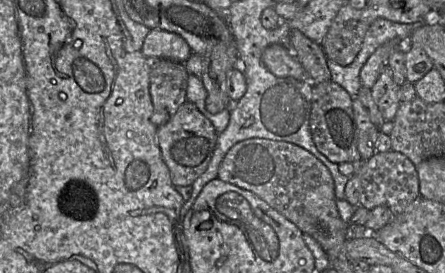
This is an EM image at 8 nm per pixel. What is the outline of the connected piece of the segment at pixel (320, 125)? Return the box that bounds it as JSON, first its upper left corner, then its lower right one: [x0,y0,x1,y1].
[309,80,362,164]

